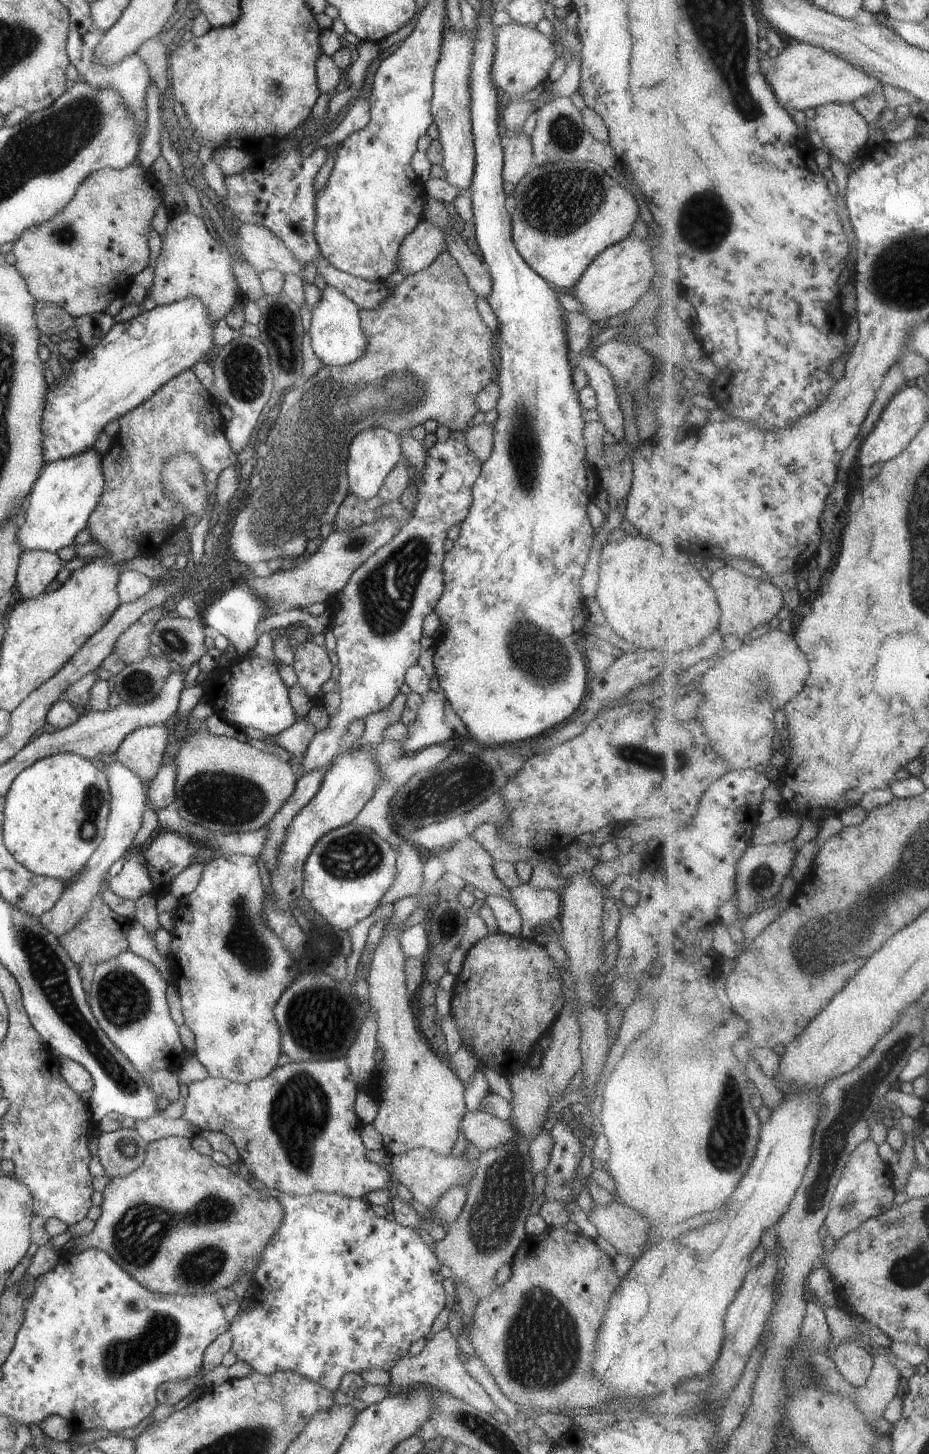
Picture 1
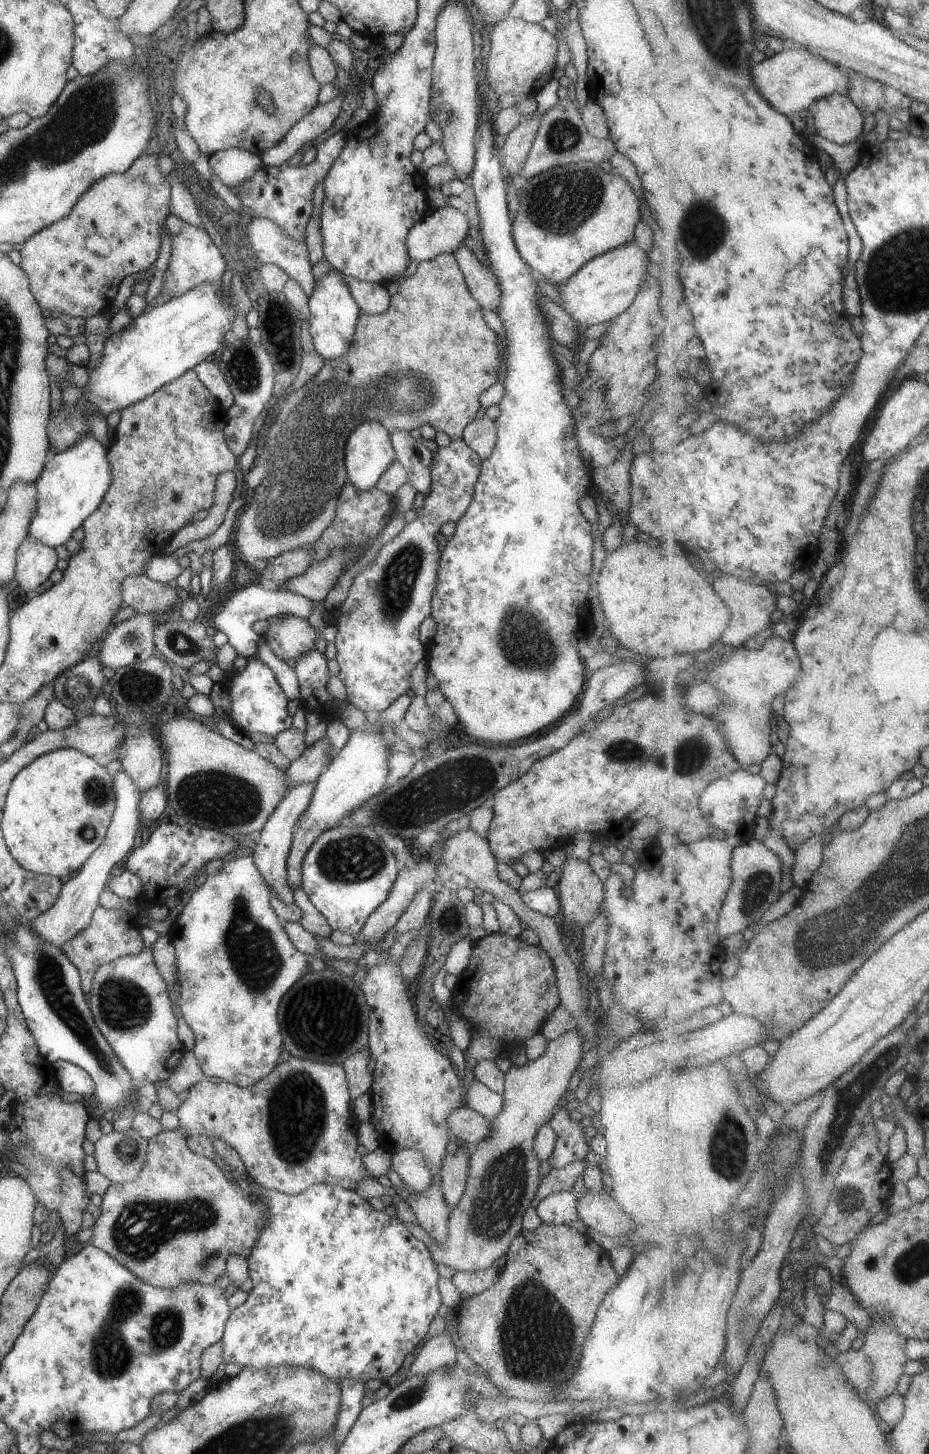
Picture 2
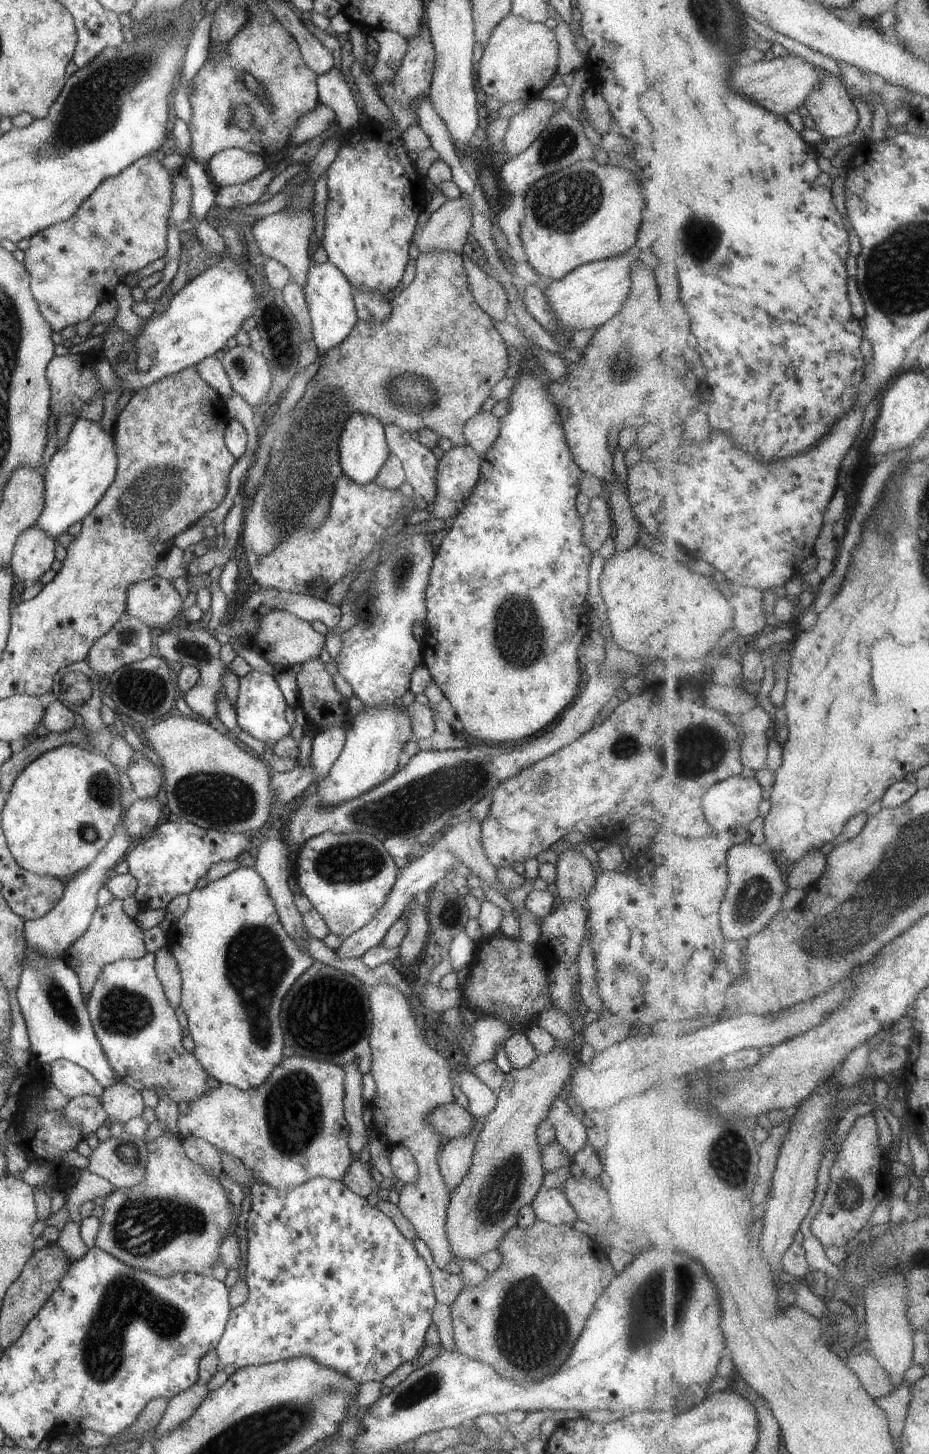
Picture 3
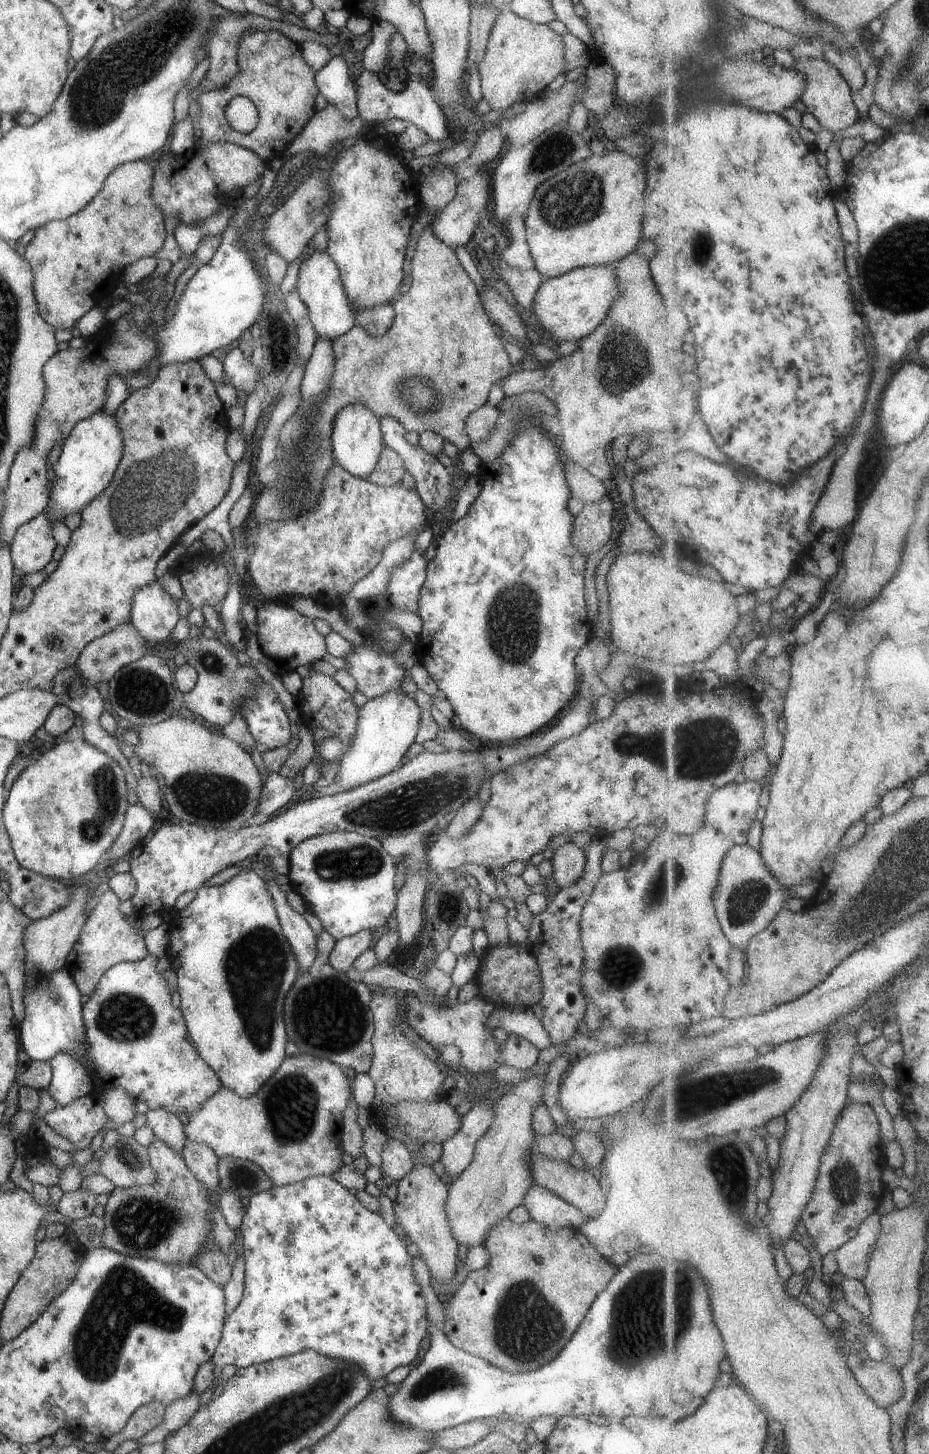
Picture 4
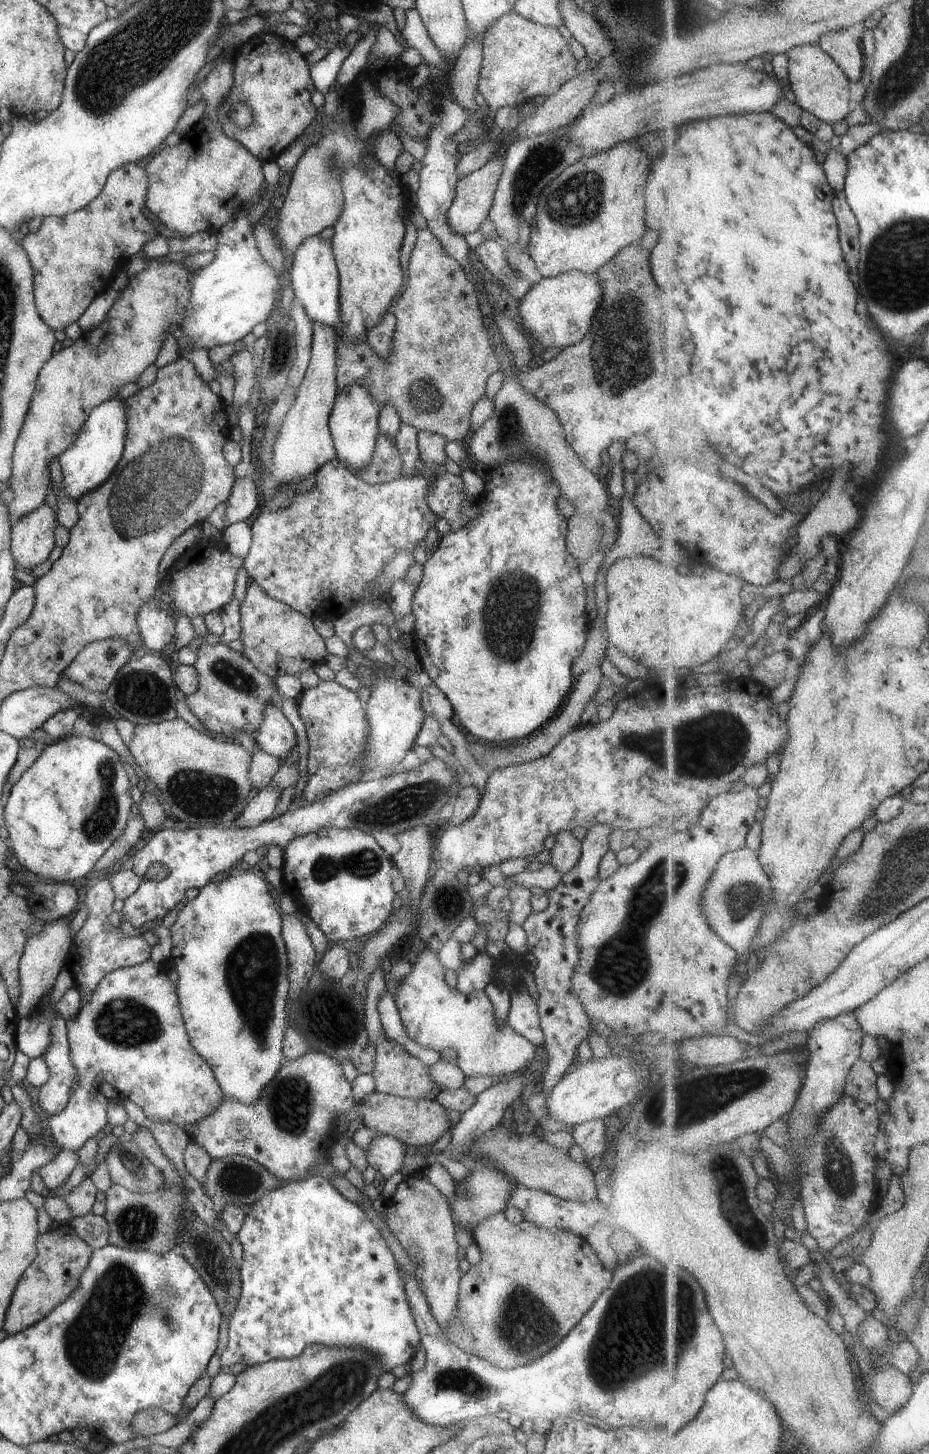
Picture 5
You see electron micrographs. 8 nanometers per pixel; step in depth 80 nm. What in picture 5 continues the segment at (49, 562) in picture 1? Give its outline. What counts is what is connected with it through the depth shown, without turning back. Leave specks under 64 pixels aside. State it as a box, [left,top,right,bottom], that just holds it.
[10,502,56,570]

